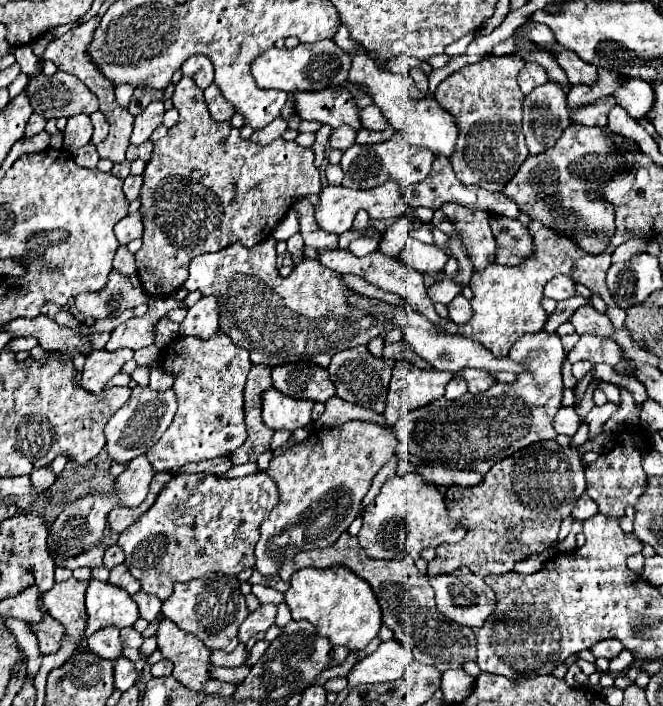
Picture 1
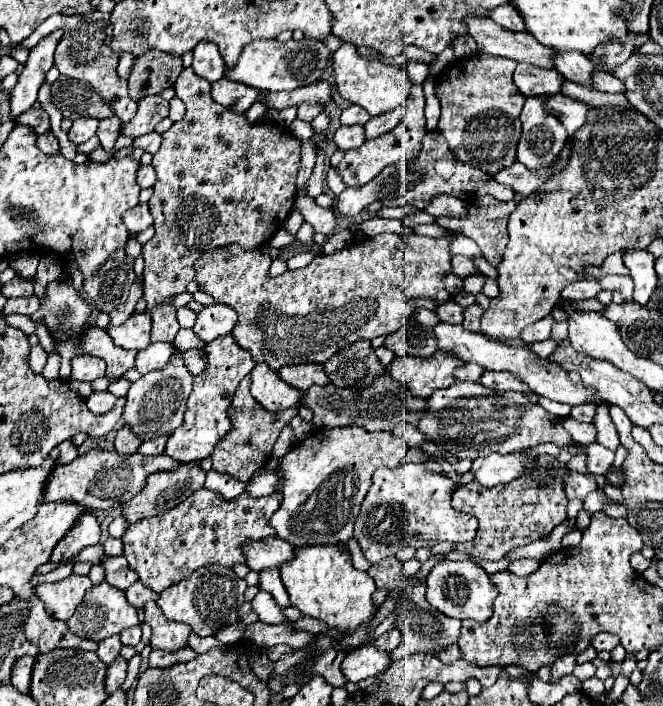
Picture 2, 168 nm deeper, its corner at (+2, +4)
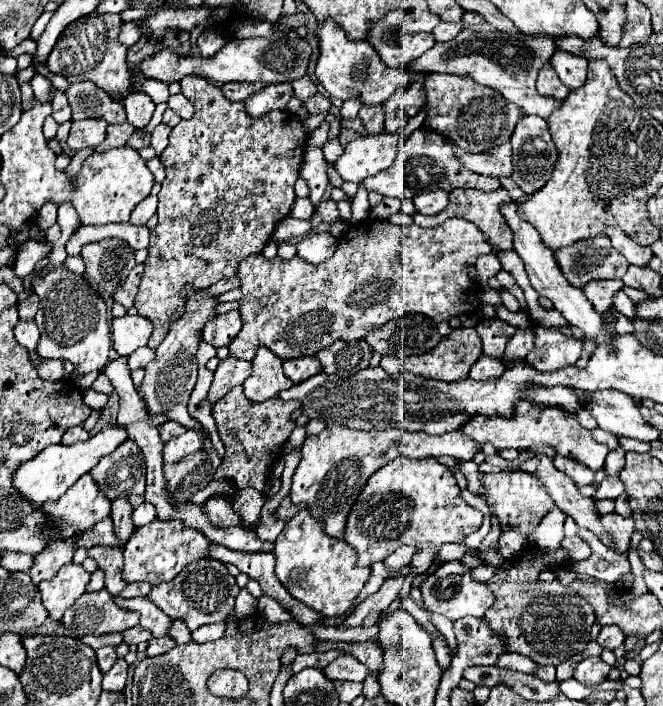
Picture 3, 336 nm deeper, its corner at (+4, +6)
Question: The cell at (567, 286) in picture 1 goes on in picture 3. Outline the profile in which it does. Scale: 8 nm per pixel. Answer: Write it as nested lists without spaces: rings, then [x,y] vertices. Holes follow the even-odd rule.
[[[622,279],[592,281],[584,287],[584,295],[592,301],[592,305],[596,305],[596,311],[606,313],[608,309],[612,309],[612,299],[614,299],[616,291],[620,291],[622,287],[624,287]]]

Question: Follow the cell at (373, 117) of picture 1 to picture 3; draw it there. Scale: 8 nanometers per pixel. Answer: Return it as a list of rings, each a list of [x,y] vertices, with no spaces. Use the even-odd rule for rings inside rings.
[[[346,99],[346,101],[342,103],[342,107],[340,107],[340,115],[342,115],[344,119],[352,119],[352,117],[358,115],[358,109],[360,109],[360,107],[362,107],[360,99]]]

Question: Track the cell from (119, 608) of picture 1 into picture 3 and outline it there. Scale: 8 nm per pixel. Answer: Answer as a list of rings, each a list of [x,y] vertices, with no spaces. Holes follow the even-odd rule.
[[[102,589],[98,593],[84,593],[62,617],[62,623],[66,629],[72,631],[74,637],[84,637],[84,635],[106,635],[106,633],[116,633],[116,631],[126,631],[132,629],[134,625],[138,625],[140,615],[134,611],[126,611],[120,609],[118,605],[114,605],[112,595]]]

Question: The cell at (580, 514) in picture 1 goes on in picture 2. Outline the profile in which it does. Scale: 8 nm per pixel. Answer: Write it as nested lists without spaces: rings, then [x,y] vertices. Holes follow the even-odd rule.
[[[570,473],[566,477],[566,495],[568,499],[586,499],[592,491],[596,491],[596,481],[590,475],[582,475],[582,473]]]

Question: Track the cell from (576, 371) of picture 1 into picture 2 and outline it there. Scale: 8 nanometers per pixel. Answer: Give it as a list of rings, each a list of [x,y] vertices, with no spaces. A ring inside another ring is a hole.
[[[580,403],[580,405],[574,405],[574,407],[570,409],[570,417],[574,417],[576,421],[592,423],[594,411],[596,411],[596,407],[594,407],[592,403]]]

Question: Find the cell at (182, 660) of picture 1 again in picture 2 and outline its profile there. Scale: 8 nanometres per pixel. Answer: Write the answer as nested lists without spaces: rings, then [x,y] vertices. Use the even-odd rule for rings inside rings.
[[[154,601],[146,603],[144,621],[152,627],[152,637],[150,637],[150,647],[152,649],[178,651],[182,647],[188,647],[186,637],[192,633],[192,629],[186,627],[186,623],[168,621],[162,615],[162,609]]]

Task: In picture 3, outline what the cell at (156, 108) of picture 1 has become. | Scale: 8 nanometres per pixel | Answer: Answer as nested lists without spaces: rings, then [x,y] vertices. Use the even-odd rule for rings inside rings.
[[[130,93],[130,97],[126,97],[122,103],[128,115],[128,123],[132,123],[136,129],[142,129],[148,125],[156,107],[146,93]]]

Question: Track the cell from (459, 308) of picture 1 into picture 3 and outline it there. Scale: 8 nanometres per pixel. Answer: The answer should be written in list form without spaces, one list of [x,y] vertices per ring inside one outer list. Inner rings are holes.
[[[474,327],[454,329],[432,351],[410,355],[404,359],[404,369],[410,373],[440,379],[460,381],[468,377],[468,369],[482,355],[482,341]]]

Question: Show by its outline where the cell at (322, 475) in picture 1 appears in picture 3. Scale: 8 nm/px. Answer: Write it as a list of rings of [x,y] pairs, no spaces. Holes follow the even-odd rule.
[[[328,425],[322,433],[310,435],[302,447],[302,461],[294,473],[290,497],[292,503],[306,503],[312,517],[326,523],[326,533],[344,539],[344,523],[348,511],[366,481],[374,471],[390,463],[392,459],[406,455],[410,459],[428,459],[450,455],[460,461],[472,461],[476,449],[476,441],[464,437],[460,431],[444,433],[444,435],[428,435],[428,433],[410,433],[404,429],[386,429],[386,431],[358,431],[340,425]]]

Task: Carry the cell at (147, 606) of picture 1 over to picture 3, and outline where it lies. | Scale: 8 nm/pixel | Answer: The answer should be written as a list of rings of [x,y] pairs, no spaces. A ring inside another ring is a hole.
[[[132,583],[132,585],[126,585],[122,591],[120,591],[120,597],[124,599],[130,599],[130,597],[144,597],[148,595],[152,589],[150,583]]]

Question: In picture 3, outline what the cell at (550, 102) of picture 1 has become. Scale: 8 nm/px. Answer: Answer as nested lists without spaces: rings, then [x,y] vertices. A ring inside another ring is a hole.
[[[524,115],[512,133],[512,147],[514,147],[512,179],[524,191],[524,195],[532,195],[532,193],[536,193],[536,189],[540,189],[548,183],[548,179],[556,167],[556,161],[558,161],[558,149],[552,141],[546,121],[536,115]]]

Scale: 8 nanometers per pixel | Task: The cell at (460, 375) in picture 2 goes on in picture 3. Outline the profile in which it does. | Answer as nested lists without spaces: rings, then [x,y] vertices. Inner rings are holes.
[[[482,355],[470,369],[470,377],[476,381],[484,381],[488,377],[496,379],[504,373],[504,365],[500,365],[500,359],[492,359],[488,355]]]

